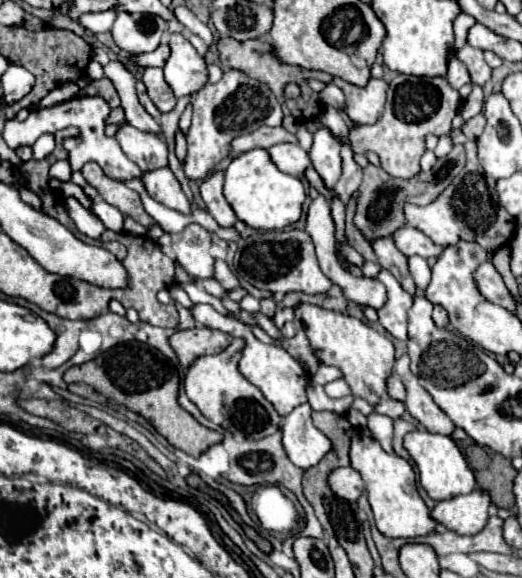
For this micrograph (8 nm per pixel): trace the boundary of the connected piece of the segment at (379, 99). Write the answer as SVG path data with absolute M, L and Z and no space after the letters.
M336 77L334 85L338 85L344 91L348 99L346 111L354 123L370 125L378 121L378 117L384 111L384 103L386 103L388 83L384 79L370 77L370 81L364 87L358 87L358 85L350 85L348 81L342 81Z

